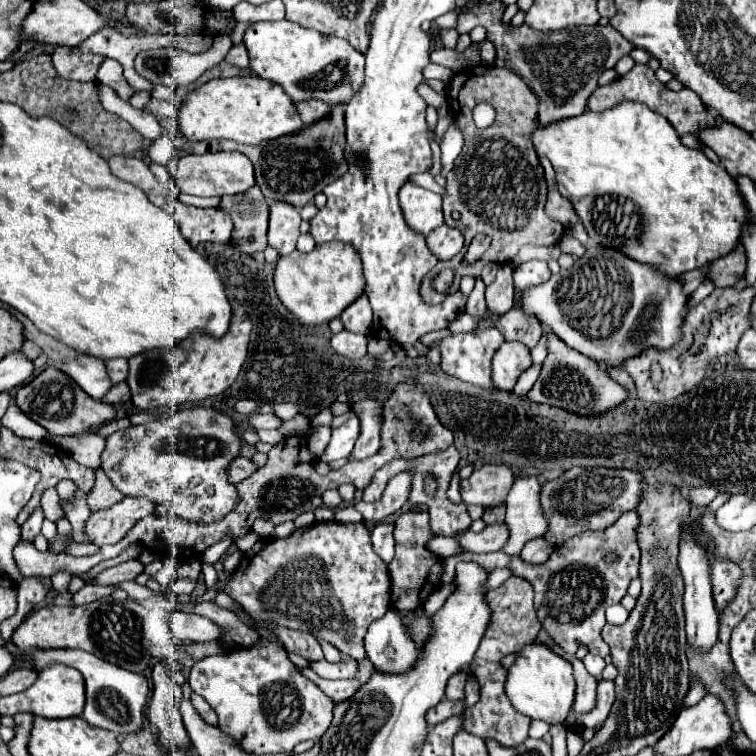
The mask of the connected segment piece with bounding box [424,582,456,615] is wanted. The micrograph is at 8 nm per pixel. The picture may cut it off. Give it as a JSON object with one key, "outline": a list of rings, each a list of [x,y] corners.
{"outline":[[[451,582],[447,585],[442,585],[434,595],[430,595],[424,602],[424,609],[427,615],[436,613],[442,607],[447,597],[453,593],[455,588],[456,585]]]}

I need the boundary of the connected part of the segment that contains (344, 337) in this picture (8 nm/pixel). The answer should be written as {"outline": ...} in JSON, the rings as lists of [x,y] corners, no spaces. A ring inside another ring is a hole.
{"outline":[[[343,330],[339,334],[333,334],[331,348],[347,358],[363,358],[367,354],[367,338],[363,334]]]}

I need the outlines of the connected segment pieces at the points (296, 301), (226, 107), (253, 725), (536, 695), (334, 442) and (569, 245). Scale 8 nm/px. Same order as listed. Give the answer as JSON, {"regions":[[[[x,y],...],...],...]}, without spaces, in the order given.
{"regions":[[[[345,242],[317,244],[311,252],[293,252],[281,256],[275,266],[275,290],[281,302],[295,314],[299,322],[307,326],[325,324],[337,318],[353,300],[363,294],[365,276],[357,250]]],[[[255,74],[239,78],[219,78],[203,84],[199,90],[189,94],[177,114],[181,132],[191,142],[225,138],[255,146],[267,140],[295,134],[303,128],[297,106],[287,96],[287,92],[279,84]]],[[[263,640],[255,648],[239,648],[227,654],[209,656],[199,660],[189,674],[189,686],[195,694],[203,696],[207,704],[219,716],[219,728],[225,734],[237,738],[245,750],[251,754],[277,754],[277,752],[293,752],[293,746],[301,740],[319,740],[325,730],[331,726],[333,718],[333,702],[329,696],[321,692],[317,684],[303,678],[295,664],[287,658],[287,652],[269,640]]],[[[529,644],[519,650],[515,664],[509,668],[509,678],[505,684],[505,692],[515,706],[517,712],[545,720],[547,724],[563,724],[569,716],[569,710],[575,700],[575,678],[573,668],[567,660],[551,652],[543,644]]],[[[355,414],[349,416],[349,420],[345,424],[341,424],[339,428],[333,430],[331,434],[331,442],[323,454],[323,462],[329,462],[329,460],[347,460],[349,452],[353,450],[355,446],[355,440],[359,438],[361,434],[361,426],[359,426],[359,418]]],[[[563,238],[559,242],[559,248],[563,254],[575,254],[575,256],[583,256],[586,251],[586,247],[579,244],[575,238]]]]}

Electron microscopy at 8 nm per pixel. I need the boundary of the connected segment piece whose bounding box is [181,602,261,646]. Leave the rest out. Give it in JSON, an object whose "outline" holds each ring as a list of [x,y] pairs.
{"outline":[[[203,602],[203,604],[183,604],[183,612],[195,612],[199,616],[207,616],[219,626],[225,628],[225,636],[221,638],[223,644],[233,644],[233,646],[255,646],[261,642],[261,636],[245,626],[241,620],[233,616],[233,612],[227,612],[225,608],[217,606],[215,602]]]}

